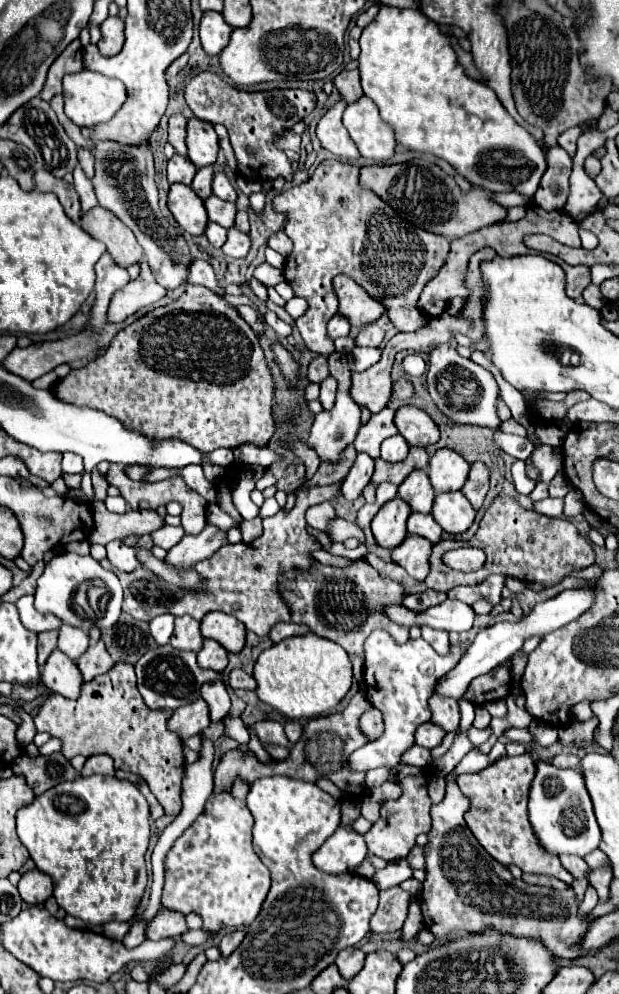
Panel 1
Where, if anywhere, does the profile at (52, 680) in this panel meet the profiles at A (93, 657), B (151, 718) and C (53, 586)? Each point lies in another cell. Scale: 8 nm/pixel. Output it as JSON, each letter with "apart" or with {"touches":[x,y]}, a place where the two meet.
{"A":{"touches":[79,670]},"B":{"touches":[68,697]},"C":"apart"}

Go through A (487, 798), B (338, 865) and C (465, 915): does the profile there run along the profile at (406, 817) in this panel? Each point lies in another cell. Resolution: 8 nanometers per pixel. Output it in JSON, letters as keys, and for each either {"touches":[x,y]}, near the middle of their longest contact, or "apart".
{"A":"apart","B":{"touches":[366,843]},"C":{"touches":[430,818]}}

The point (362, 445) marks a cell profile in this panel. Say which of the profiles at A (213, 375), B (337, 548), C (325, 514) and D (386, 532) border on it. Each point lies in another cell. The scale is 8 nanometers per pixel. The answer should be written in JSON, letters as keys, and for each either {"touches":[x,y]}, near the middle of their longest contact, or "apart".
{"A":"apart","B":"apart","C":"apart","D":"apart"}

